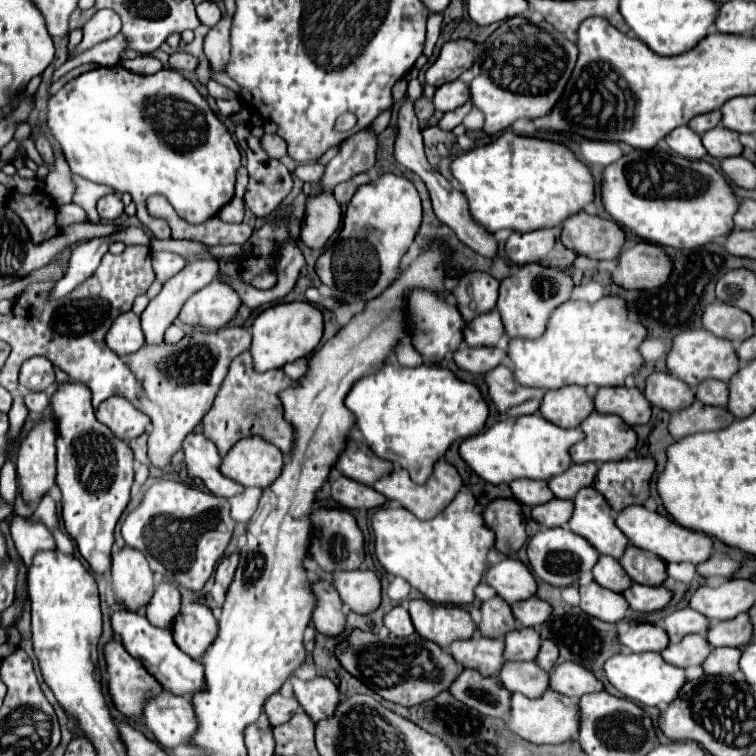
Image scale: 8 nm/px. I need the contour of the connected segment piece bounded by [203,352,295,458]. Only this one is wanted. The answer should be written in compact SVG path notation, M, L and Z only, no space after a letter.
M249 352L239 354L229 368L229 374L215 396L215 404L211 412L203 418L203 434L217 446L221 458L233 448L233 444L241 438L259 434L263 440L275 444L283 454L289 454L293 446L293 428L283 418L283 406L277 400L277 392L283 388L293 386L295 382L289 380L283 370L267 370L255 372L253 358Z

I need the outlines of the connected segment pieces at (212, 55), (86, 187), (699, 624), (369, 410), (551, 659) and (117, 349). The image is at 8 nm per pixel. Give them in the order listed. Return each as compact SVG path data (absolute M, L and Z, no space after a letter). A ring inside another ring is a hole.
M223 14L219 24L211 28L205 38L205 54L209 58L209 66L213 72L225 72L225 66L229 62L229 30L231 18Z
M73 176L73 184L75 184L75 198L73 198L73 202L79 204L87 212L91 223L100 223L100 217L95 204L97 204L97 200L101 196L111 194L115 190L111 190L107 186L101 186L101 184L95 184L95 182L89 182L89 180L83 180L79 176Z
M683 608L665 616L661 624L669 634L669 640L675 644L675 642L681 642L687 634L707 632L711 626L711 620L707 620L701 612L695 612L693 608Z
M389 360L377 374L361 378L345 398L345 406L355 414L357 428L363 432L369 448L383 460L399 464L401 468L409 470L411 480L417 484L425 484L433 474L435 462L439 462L449 446L473 434L479 434L487 422L489 406L483 400L477 386L461 382L453 376L451 370L423 364L419 368L401 366L396 360Z
M543 640L541 650L539 650L539 656L537 656L535 662L537 662L539 666L543 666L545 672L551 672L551 668L553 668L555 662L557 662L557 658L559 658L559 648L557 648L557 644L555 644L553 640Z
M123 312L113 326L109 328L105 336L105 344L117 354L117 356L127 356L137 352L145 344L145 336L141 332L139 316L133 312Z

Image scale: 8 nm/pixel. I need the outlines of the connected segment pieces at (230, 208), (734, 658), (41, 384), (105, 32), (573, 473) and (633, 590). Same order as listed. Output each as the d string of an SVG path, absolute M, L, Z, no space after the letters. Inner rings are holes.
M235 196L235 198L219 212L219 218L221 218L223 222L241 222L241 220L243 220L243 200Z
M713 648L703 664L705 674L735 674L739 670L739 648Z
M41 356L29 358L21 366L19 384L23 388L33 390L33 392L43 392L53 382L55 382L55 372L53 372L53 364L47 358L41 358Z
M99 10L83 28L85 28L85 36L83 36L81 44L75 48L75 52L71 52L71 56L77 56L79 52L89 50L91 46L119 34L121 32L121 20L111 10Z
M595 462L571 464L569 470L565 470L563 474L549 480L549 488L557 498L569 498L571 500L571 498L575 498L575 494L581 488L593 486L597 472L599 472L599 466Z
M633 584L631 588L627 588L623 592L623 596L629 602L631 610L635 610L635 612L655 612L655 610L665 608L671 602L673 592L665 586Z

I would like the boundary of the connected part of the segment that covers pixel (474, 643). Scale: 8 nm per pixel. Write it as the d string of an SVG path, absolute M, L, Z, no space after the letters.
M477 634L471 640L453 642L447 650L459 664L463 664L463 668L477 670L481 676L497 676L505 664L505 658L503 658L505 640L503 638L491 640L491 638Z

